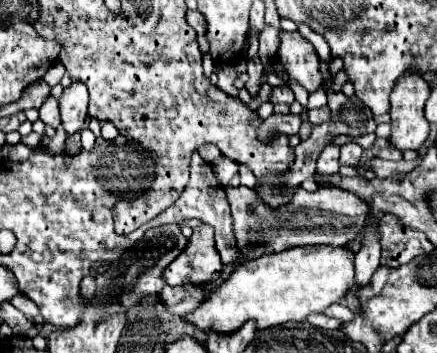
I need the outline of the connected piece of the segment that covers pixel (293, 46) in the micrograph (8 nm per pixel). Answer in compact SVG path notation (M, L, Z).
M280 31L280 51L278 61L282 63L288 77L296 79L306 91L322 87L322 75L318 71L318 55L314 47L298 33Z

